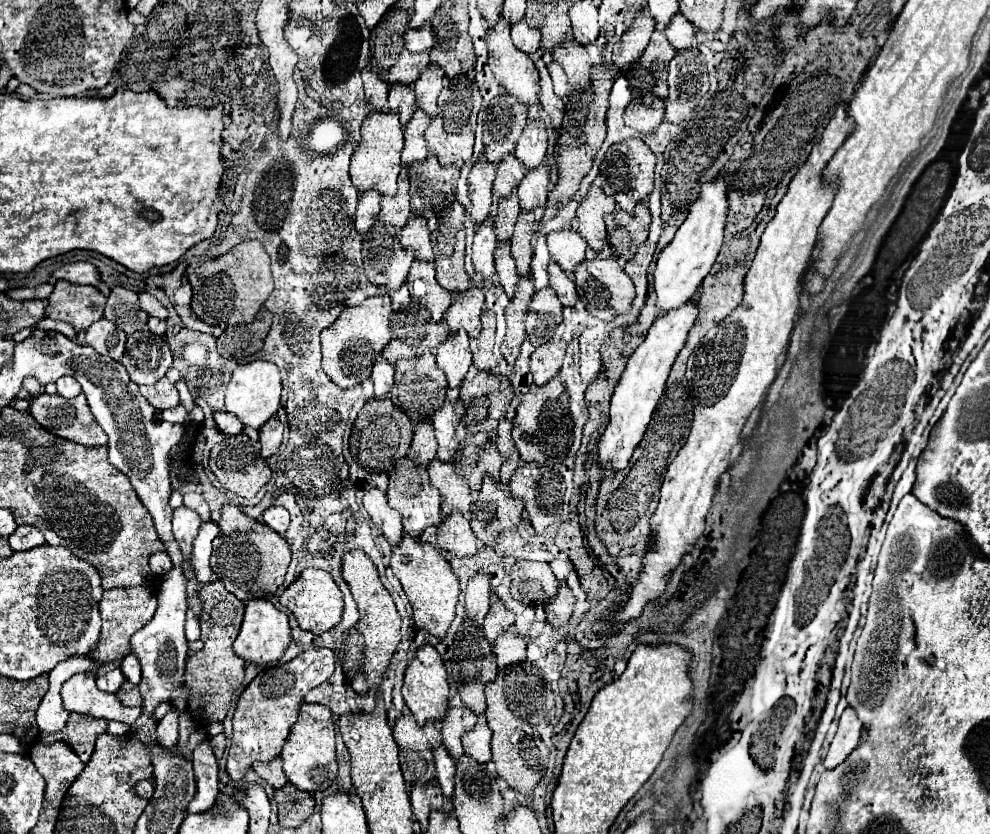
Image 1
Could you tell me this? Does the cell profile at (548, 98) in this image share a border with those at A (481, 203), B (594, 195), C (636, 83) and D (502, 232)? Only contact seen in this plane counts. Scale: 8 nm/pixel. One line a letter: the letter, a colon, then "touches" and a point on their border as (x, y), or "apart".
A: apart
B: apart
C: apart
D: apart

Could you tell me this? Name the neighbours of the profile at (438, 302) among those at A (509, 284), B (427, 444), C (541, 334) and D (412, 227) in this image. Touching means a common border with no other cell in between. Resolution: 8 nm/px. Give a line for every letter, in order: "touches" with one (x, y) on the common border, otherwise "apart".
A: apart
B: apart
C: apart
D: touches (423, 259)

